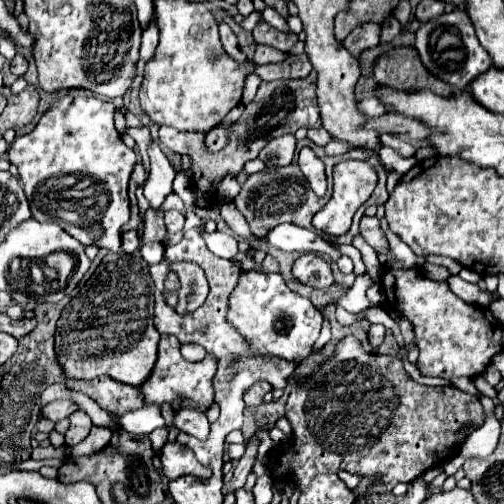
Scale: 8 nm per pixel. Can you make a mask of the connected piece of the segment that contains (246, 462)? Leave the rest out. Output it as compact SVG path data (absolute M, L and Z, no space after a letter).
M252 436L252 440L246 442L246 452L244 452L244 456L238 460L238 464L236 464L236 468L234 468L232 480L224 486L224 494L234 492L234 490L238 490L238 488L244 486L246 476L250 474L252 466L256 464L256 458L258 458L258 446L260 446L258 436Z

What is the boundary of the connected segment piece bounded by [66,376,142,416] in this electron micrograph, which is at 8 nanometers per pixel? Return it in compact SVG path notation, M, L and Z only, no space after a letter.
M98 376L94 380L66 380L66 386L76 392L84 392L92 400L96 400L102 410L116 412L118 416L126 414L128 410L142 408L142 394L138 392L138 388L118 384L108 376Z

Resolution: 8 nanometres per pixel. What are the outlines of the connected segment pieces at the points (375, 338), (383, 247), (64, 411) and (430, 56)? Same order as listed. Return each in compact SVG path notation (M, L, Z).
M370 324L370 330L368 330L368 338L374 346L380 346L382 340L384 340L384 334L386 334L386 328L382 324Z
M362 216L360 220L360 236L378 252L384 254L388 250L388 240L380 228L380 220L376 216Z
M54 400L54 402L46 404L46 406L42 406L42 416L46 420L58 422L62 418L68 418L74 410L78 410L78 406L72 400Z
M454 8L450 12L444 12L436 16L434 20L424 22L416 30L416 50L422 58L422 64L440 80L456 86L458 90L468 88L468 84L482 72L486 72L492 66L492 60L488 52L480 46L474 26L468 18L468 14L460 8Z

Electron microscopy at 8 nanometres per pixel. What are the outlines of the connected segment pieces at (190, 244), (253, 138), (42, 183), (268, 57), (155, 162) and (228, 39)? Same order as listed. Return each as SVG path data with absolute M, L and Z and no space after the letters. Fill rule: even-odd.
M202 228L186 230L182 242L172 246L172 248L166 248L162 262L156 264L156 266L150 266L150 274L152 274L152 280L156 284L156 308L154 308L154 326L156 326L156 330L160 334L174 334L180 342L200 344L218 362L218 370L216 370L216 376L212 380L212 386L214 386L214 392L216 392L214 402L220 406L220 416L212 424L210 438L200 442L200 440L180 432L176 440L180 444L186 444L192 450L204 450L202 454L224 452L226 434L232 432L232 430L238 430L242 426L244 406L246 406L244 404L244 392L258 380L276 380L276 388L284 388L286 378L298 368L298 364L290 364L290 360L282 360L282 358L250 356L246 352L246 340L242 340L242 336L238 336L238 332L234 332L234 328L230 328L230 324L226 324L228 298L234 292L234 288L238 286L238 276L242 274L242 270L236 264L218 258L216 254L212 254L206 248L206 242L202 238ZM174 262L196 262L206 272L206 278L208 278L208 284L210 284L210 294L208 294L206 302L198 310L194 310L190 314L178 314L172 306L166 304L164 280L166 280L166 274L170 272L170 266Z
M310 72L310 76L302 80L274 80L274 82L262 82L258 88L258 94L254 102L250 102L240 120L230 130L230 142L224 150L212 154L204 148L204 134L202 132L182 132L170 126L160 128L160 142L178 154L188 154L192 158L192 186L196 190L202 190L208 198L214 198L218 182L224 174L238 174L246 160L252 160L258 156L258 152L264 148L266 140L294 134L300 128L320 128L320 112L316 104L316 72Z
M66 94L66 96L56 96L56 100L48 106L48 110L42 114L42 118L38 120L38 124L34 126L32 132L16 138L8 150L8 160L18 168L20 172L20 180L22 180L22 186L24 186L24 192L26 192L26 198L30 202L30 210L32 210L32 218L38 220L38 222L56 222L60 224L74 240L78 240L80 244L88 246L88 244L94 244L98 248L106 248L110 252L118 252L120 246L122 246L122 226L130 220L130 202L128 202L128 182L130 182L130 176L132 176L132 170L138 162L138 156L134 150L130 150L122 138L120 138L120 132L116 130L114 126L114 106L110 102L102 102L94 96L72 96L72 94Z
M258 46L256 54L254 54L254 62L256 64L270 64L270 62L282 62L288 58L288 52L278 52L276 48L270 46Z
M156 142L148 148L148 156L150 156L150 176L144 184L144 196L154 212L162 212L166 196L172 194L172 180L176 172Z
M218 22L218 30L220 30L220 38L222 38L222 44L224 44L224 50L238 62L244 62L246 56L244 52L240 50L238 46L238 40L236 40L236 34L232 32L232 28L226 24L226 22Z

